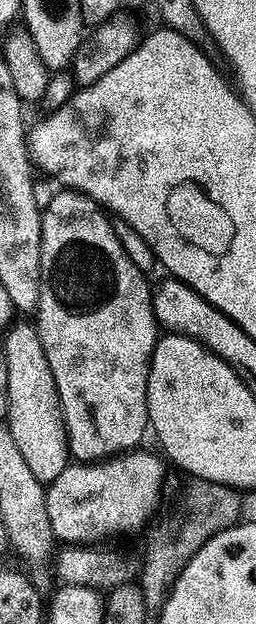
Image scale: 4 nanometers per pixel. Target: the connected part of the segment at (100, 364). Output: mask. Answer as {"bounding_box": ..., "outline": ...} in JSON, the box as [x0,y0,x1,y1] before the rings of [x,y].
{"bounding_box":[35,192,159,462],"outline":[[[61,192],[43,206],[41,215],[41,287],[38,290],[38,302],[35,309],[35,325],[37,335],[43,344],[43,352],[47,352],[47,364],[51,364],[51,376],[55,376],[55,388],[61,401],[61,415],[65,418],[65,435],[69,437],[69,452],[77,462],[95,462],[128,452],[142,445],[141,437],[150,429],[149,409],[147,408],[147,380],[149,379],[149,358],[159,337],[157,317],[153,314],[153,292],[151,282],[146,275],[131,264],[127,252],[123,252],[123,244],[119,244],[119,236],[115,236],[110,215],[98,206],[86,194]]]}

